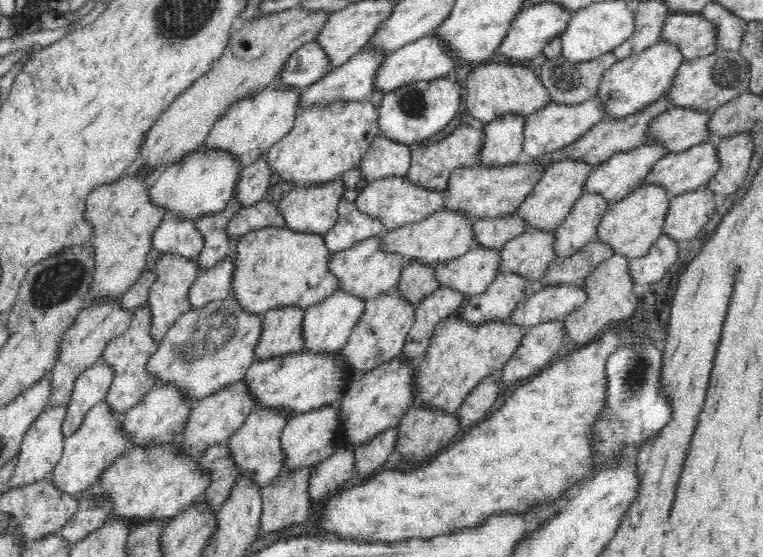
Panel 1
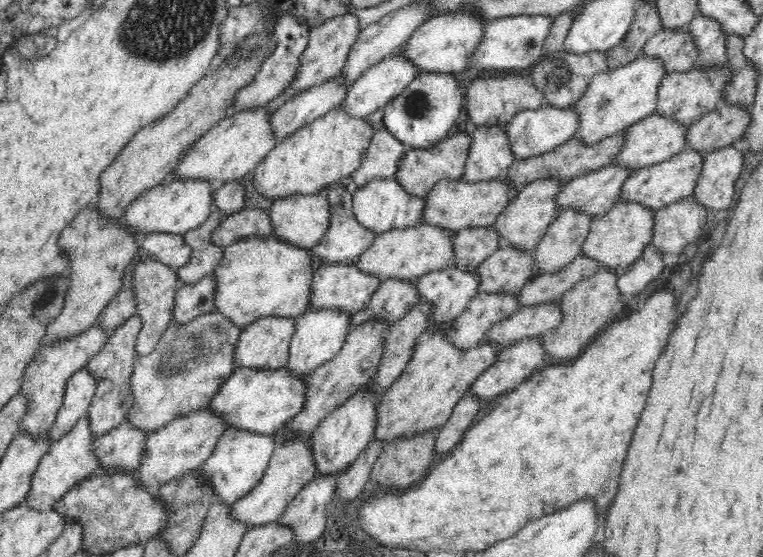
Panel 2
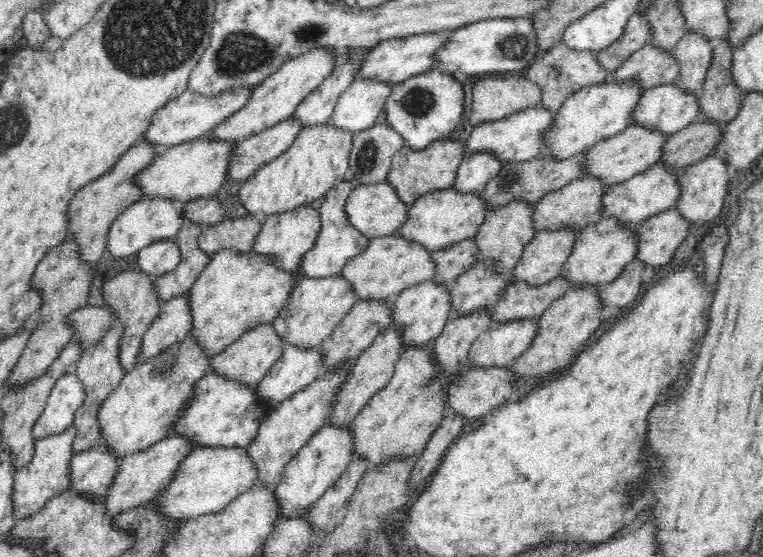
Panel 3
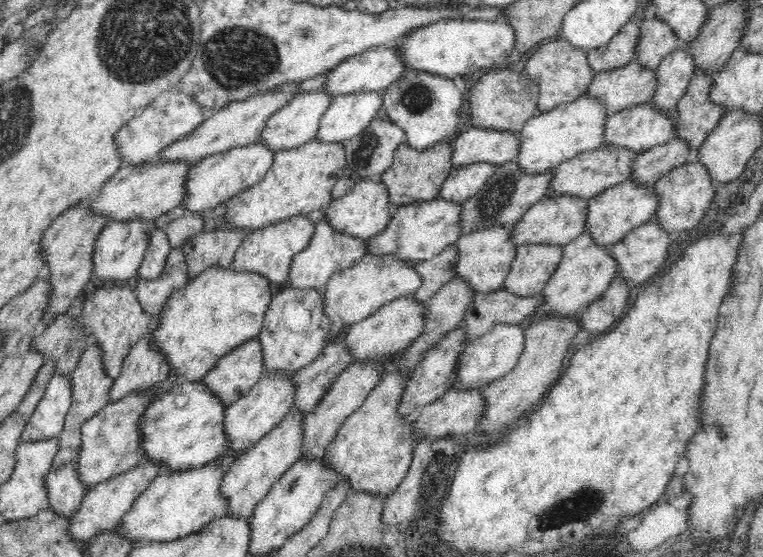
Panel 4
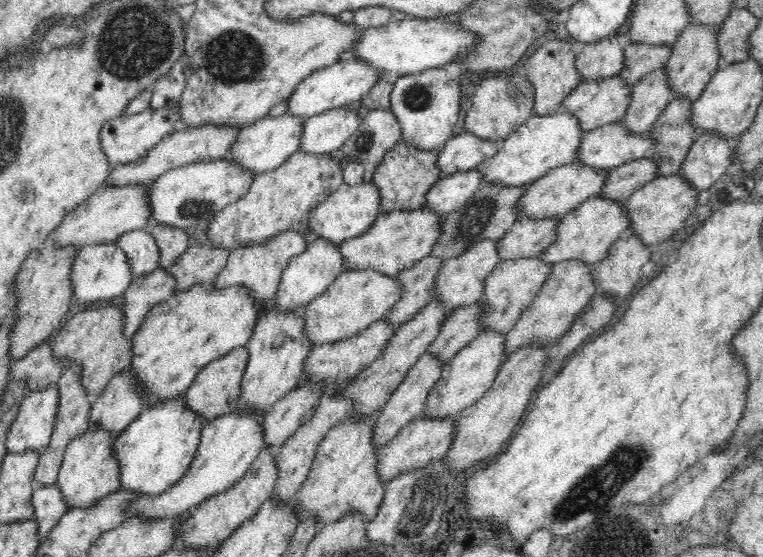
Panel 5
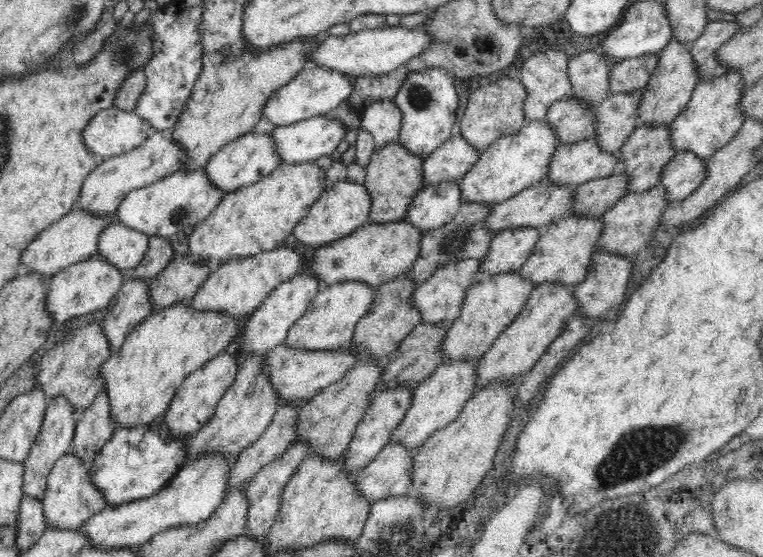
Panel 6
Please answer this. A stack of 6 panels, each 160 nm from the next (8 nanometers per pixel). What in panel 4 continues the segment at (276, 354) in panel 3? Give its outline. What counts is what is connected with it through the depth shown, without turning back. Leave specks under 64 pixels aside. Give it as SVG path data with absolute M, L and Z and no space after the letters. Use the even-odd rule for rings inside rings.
M256 336L233 348L203 378L203 384L230 406L248 394L261 378L263 348Z

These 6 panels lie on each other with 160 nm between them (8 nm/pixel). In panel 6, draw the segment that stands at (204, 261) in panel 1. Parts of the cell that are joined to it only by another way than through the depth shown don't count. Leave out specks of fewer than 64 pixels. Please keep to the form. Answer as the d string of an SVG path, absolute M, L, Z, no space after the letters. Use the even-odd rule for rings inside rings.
M126 278L114 302L101 315L105 338L113 353L120 350L130 331L155 310L148 282L144 278Z

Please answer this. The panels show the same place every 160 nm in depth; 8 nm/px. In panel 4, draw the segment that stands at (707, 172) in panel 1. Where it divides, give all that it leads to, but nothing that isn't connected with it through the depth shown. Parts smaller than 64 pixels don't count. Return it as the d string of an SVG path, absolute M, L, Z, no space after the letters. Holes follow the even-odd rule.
M628 179L615 187L593 196L587 202L587 223L584 231L591 235L593 242L604 247L620 242L633 228L656 219L656 208L659 205L659 194L655 185L649 186Z

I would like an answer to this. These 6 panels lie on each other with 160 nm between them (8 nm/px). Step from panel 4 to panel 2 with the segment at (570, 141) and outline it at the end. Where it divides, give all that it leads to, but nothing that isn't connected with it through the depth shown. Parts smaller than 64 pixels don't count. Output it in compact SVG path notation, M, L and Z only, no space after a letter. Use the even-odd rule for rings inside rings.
M642 54L629 59L621 68L609 68L606 72L596 75L583 92L584 96L572 107L579 115L576 139L581 139L586 144L595 143L656 113L657 88L666 73L661 56Z

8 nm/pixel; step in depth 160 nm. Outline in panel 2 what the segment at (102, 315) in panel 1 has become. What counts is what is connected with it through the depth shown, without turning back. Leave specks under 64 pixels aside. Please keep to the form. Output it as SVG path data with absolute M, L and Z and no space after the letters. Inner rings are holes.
M95 323L79 335L68 339L54 340L39 348L36 357L28 364L20 391L27 396L27 413L21 420L21 432L40 437L50 430L55 416L61 408L68 379L79 370L86 369L88 361L105 346L113 330L104 330L102 324Z

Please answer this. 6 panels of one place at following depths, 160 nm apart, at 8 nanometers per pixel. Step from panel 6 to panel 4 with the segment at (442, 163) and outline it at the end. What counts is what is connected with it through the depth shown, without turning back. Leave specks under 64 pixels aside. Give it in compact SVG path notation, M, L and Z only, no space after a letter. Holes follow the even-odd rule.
M469 126L451 142L453 152L451 163L454 168L470 163L500 165L516 160L519 153L518 131L496 131L493 128Z

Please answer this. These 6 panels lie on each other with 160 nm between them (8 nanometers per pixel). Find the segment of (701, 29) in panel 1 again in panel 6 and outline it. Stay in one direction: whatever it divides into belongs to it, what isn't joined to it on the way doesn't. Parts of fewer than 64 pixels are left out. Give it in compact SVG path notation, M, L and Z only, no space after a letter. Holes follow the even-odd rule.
M572 96L552 104L546 119L555 128L562 144L576 143L596 134L596 110L598 106L588 105L586 101Z

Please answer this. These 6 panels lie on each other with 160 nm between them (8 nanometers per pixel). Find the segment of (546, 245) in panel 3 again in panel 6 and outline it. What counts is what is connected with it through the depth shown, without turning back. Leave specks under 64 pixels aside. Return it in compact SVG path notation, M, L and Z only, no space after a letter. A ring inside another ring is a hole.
M519 271L502 272L500 275L484 275L465 292L459 316L451 322L445 339L441 342L444 362L447 360L472 360L479 358L523 311L535 282L527 280Z

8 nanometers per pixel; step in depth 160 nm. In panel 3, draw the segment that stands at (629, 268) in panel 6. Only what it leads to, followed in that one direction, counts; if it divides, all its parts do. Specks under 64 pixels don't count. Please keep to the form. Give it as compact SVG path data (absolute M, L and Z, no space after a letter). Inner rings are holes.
M675 207L650 216L637 227L640 246L636 259L660 272L660 266L670 262L685 241L691 226L692 222L680 215Z

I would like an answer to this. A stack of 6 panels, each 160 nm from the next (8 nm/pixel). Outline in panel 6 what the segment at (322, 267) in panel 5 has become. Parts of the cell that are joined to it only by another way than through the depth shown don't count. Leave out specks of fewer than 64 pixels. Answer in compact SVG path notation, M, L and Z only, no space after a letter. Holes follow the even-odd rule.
M302 256L299 272L292 276L290 280L284 280L278 287L274 288L267 299L250 315L250 320L246 322L242 340L238 342L240 352L244 354L254 354L254 352L268 352L274 346L285 342L289 328L306 312L311 300L325 287L311 270L312 258Z

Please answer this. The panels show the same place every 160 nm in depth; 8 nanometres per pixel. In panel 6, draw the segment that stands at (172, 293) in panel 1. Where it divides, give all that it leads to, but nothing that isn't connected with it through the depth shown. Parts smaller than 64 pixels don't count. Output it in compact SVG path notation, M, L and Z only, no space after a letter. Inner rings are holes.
M101 315L90 317L83 327L66 331L63 340L56 336L49 342L37 372L38 387L41 387L49 400L54 396L65 396L80 413L92 404L101 390L105 390L100 368L112 353L109 341L105 338Z

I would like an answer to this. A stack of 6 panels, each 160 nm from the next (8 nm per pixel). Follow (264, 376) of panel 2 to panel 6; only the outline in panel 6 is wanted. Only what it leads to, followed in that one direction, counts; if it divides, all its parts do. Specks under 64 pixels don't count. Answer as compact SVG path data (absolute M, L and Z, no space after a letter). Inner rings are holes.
M159 419L142 424L142 427L118 428L112 439L97 452L90 472L91 482L104 493L107 506L114 507L155 496L186 462L184 440L188 440L187 436L170 433Z

